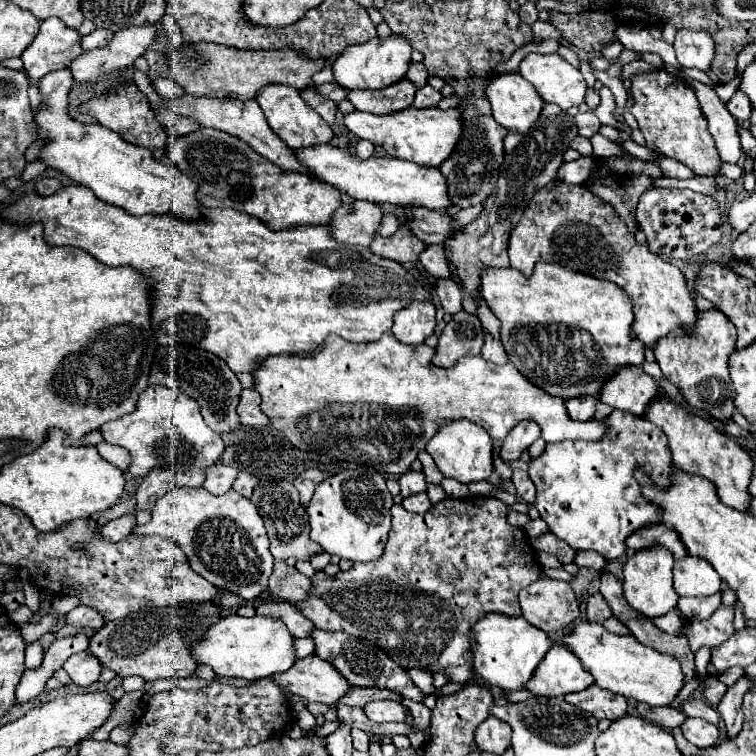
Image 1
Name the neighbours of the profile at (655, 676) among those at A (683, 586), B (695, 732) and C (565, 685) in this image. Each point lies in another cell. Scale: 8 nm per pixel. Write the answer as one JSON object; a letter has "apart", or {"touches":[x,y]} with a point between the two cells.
{"A":"apart","B":"apart","C":{"touches":[577,659]}}

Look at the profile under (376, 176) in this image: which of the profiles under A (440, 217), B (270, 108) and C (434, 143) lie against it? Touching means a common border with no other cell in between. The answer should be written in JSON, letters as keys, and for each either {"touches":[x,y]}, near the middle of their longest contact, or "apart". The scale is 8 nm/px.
{"A":{"touches":[430,208]},"B":{"touches":[312,146]},"C":{"touches":[413,161]}}

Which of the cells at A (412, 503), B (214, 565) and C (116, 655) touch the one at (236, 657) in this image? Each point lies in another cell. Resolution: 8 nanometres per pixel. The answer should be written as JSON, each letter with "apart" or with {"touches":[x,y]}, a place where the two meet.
{"A":"apart","B":"apart","C":{"touches":[199,637]}}

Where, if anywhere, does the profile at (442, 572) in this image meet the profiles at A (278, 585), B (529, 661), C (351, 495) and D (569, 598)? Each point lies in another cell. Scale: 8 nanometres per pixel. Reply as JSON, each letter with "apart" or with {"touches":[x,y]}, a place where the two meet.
{"A":{"touches":[305,595]},"B":{"touches":[471,629]},"C":{"touches":[384,542]},"D":{"touches":[521,590]}}

